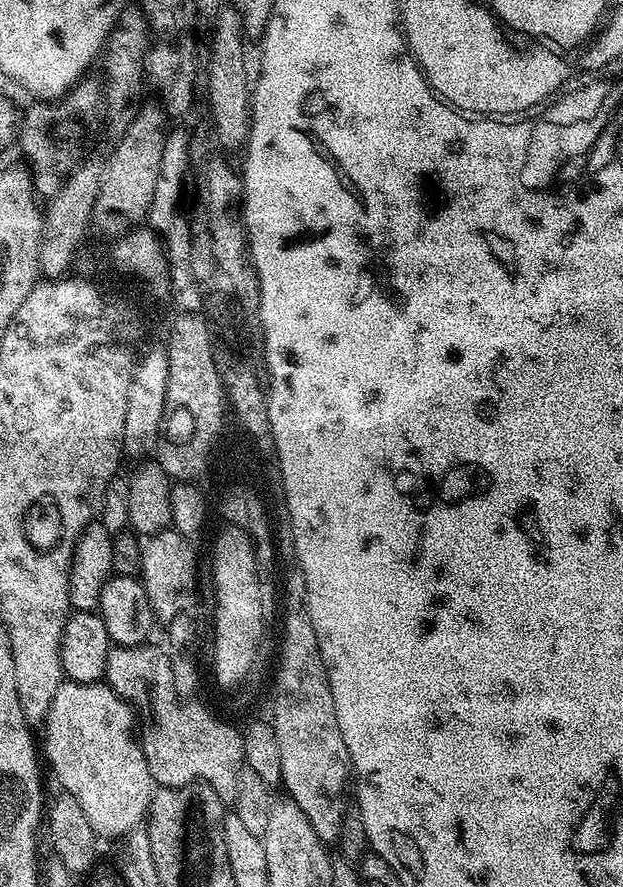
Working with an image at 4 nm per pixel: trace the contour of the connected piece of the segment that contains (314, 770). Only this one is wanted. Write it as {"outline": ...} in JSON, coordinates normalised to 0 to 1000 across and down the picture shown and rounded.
{"outline":[[[494,682],[475,685],[462,694],[462,726],[456,726],[456,758],[449,758],[449,807],[443,807],[443,821],[449,821],[449,843],[456,843],[456,868],[449,874],[453,888],[474,903],[494,922],[504,936],[522,949],[539,949],[546,945],[546,932],[562,908],[552,899],[559,888],[559,875],[567,874],[565,856],[549,837],[549,823],[536,800],[536,787],[530,782],[526,758],[510,728],[507,708],[494,691]]]}

